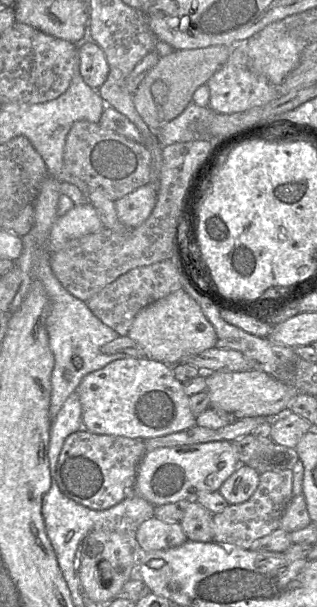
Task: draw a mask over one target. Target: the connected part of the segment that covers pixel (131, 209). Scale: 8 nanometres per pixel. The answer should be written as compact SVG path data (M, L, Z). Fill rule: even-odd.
M149 182L115 200L117 216L127 227L138 227L149 217L156 200L155 184Z

